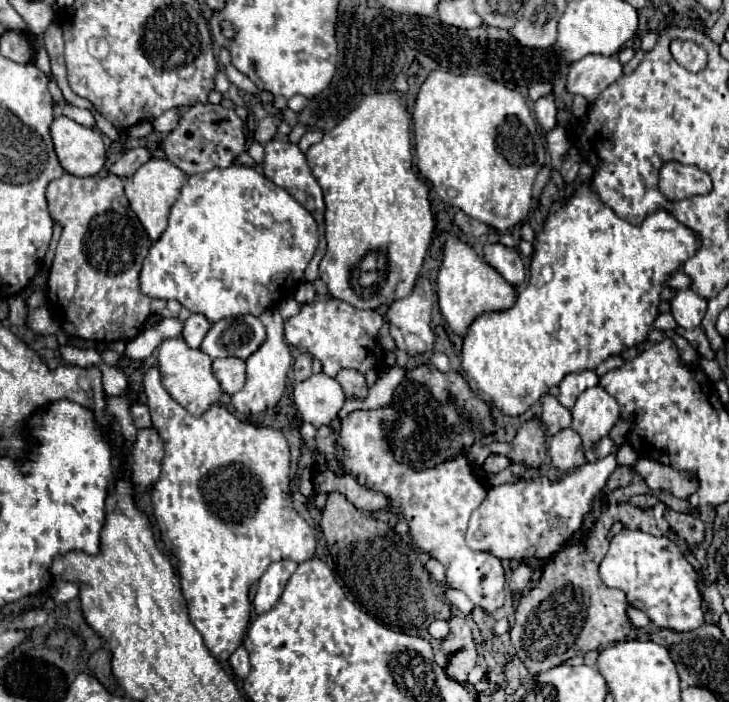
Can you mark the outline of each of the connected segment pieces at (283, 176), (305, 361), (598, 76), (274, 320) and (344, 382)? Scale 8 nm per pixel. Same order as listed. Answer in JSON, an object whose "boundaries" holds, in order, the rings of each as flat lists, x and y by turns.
{"boundaries":[[[272,138,268,144,266,144,266,158,264,158,264,176,270,178,274,184,278,184,280,188,286,188,286,192,290,192,290,196,294,196,294,200,298,200,312,216,314,220,318,222,318,230,320,230,320,241,318,246,318,252,314,254,312,262,308,264,304,277,308,282,316,282,320,278,319,264,322,260,322,256,326,253,326,240,324,233,324,200,322,200,322,190,306,162,306,156,300,152,298,144,292,144,290,140,286,138]],[[302,352,294,360,294,378,296,382,302,382,308,380,310,376,312,376,312,356,308,352]],[[588,54,570,66,568,90,592,102,602,90,614,84,620,76,622,76,622,64,616,56]],[[278,310,262,312,260,320,268,332,266,344,262,344,262,348,258,348,258,352,254,352,254,356,250,356,246,360,246,368,248,368,246,384,240,392,236,392,232,396,232,402,230,402,242,414,260,414,260,412,266,412,270,408,276,408,284,390,286,390,286,376,288,376,290,366,292,366,292,354,290,354,290,348,286,346,284,330,282,330,284,320,278,314]],[[342,370,338,374,338,382,344,388,346,396,356,396,356,398,366,398,368,394,368,384,366,384,366,376,360,374,358,370]]]}

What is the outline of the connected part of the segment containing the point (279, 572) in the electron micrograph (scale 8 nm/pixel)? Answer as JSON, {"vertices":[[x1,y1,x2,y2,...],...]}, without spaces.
{"vertices":[[280,560,280,562,274,562,268,566,268,570,262,574,262,578,258,582,258,592,254,598,256,612,266,612,276,604,278,596,282,594,284,584,296,572,296,568,298,568,298,564,292,560]]}

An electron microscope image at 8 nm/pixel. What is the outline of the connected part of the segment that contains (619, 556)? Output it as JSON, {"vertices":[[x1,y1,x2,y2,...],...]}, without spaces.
{"vertices":[[622,530,610,540,610,550,600,564,600,578,610,588,626,592,630,604,648,614,660,626,676,632,696,630,704,624,700,608,700,592,696,586,696,570,682,556,680,548,666,536,656,538,638,530]]}

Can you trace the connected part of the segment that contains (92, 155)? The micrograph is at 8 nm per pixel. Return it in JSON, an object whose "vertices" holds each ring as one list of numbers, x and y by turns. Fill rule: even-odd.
{"vertices":[[56,116,50,134,58,160,68,174,90,178,102,170,106,162,106,146,96,128,86,128,66,116]]}

